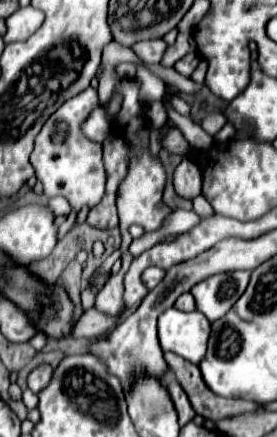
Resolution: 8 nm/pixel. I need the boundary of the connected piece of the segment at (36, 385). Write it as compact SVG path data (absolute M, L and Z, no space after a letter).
M37 366L31 374L29 374L29 388L31 392L41 392L43 386L47 386L47 382L51 382L51 376L53 376L53 368L51 366Z

